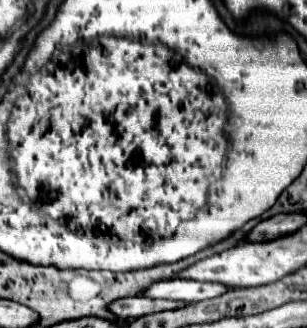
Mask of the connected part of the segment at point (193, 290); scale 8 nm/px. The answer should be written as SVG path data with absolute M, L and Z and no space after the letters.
M175 278L167 282L157 282L149 286L145 296L149 298L169 298L169 300L185 300L185 302L201 302L229 292L229 286L219 286L213 282L195 282L189 278Z

